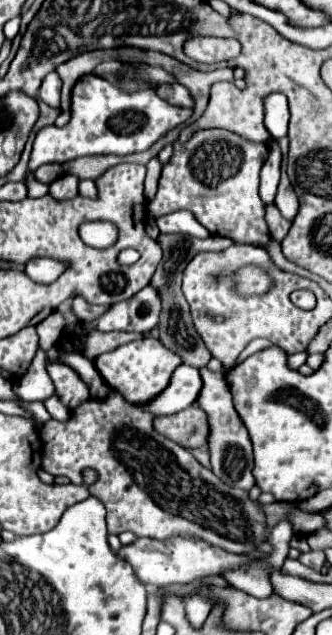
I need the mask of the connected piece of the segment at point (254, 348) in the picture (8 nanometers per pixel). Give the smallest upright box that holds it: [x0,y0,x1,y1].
[235,339,272,365]

